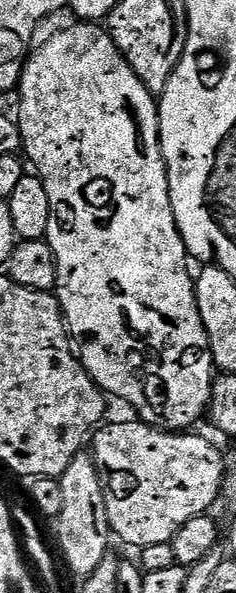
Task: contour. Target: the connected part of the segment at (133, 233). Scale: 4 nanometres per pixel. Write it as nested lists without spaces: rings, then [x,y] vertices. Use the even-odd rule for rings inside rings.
[[[75,22],[75,25],[73,25],[73,26],[72,26],[72,28],[63,28],[63,29],[61,29],[61,30],[60,30],[60,32],[55,32],[55,33],[53,33],[53,34],[52,34],[52,36],[51,36],[51,37],[49,37],[49,38],[48,38],[48,40],[47,40],[47,44],[43,44],[43,45],[41,45],[41,46],[40,46],[40,48],[39,48],[39,49],[37,49],[37,50],[36,50],[36,52],[35,52],[35,53],[34,53],[34,52],[33,52],[33,51],[32,51],[32,52],[31,52],[31,53],[30,53],[30,55],[28,55],[28,58],[27,58],[27,62],[26,62],[26,64],[24,64],[24,66],[23,66],[23,73],[22,73],[22,74],[21,74],[21,78],[20,78],[20,79],[19,79],[19,86],[18,86],[18,89],[17,89],[17,97],[18,97],[18,96],[19,96],[19,116],[18,116],[18,115],[17,115],[17,123],[18,123],[18,126],[19,126],[19,133],[20,133],[20,134],[21,134],[21,138],[22,138],[22,139],[23,139],[23,147],[22,147],[22,151],[23,151],[23,152],[24,152],[24,153],[26,153],[26,152],[27,152],[27,156],[28,156],[28,157],[27,157],[27,156],[26,156],[26,159],[27,159],[27,160],[28,160],[28,161],[29,161],[29,164],[30,164],[30,160],[29,160],[29,159],[31,159],[31,164],[32,164],[32,166],[33,166],[33,167],[35,167],[35,168],[36,168],[36,169],[35,169],[35,168],[32,168],[32,169],[34,169],[34,171],[35,171],[35,172],[36,172],[36,173],[37,173],[37,175],[38,175],[38,177],[39,177],[39,179],[40,179],[40,180],[42,180],[42,182],[43,182],[43,185],[44,185],[44,186],[45,186],[45,194],[49,194],[49,206],[50,206],[50,207],[51,207],[51,213],[50,213],[50,214],[49,214],[49,230],[48,230],[48,231],[47,231],[47,234],[46,234],[46,237],[45,237],[45,239],[46,239],[46,241],[47,241],[47,244],[48,244],[48,246],[49,246],[49,247],[50,247],[50,248],[51,248],[51,249],[52,249],[52,250],[53,250],[53,254],[54,254],[54,255],[55,255],[55,261],[56,261],[56,262],[57,262],[57,282],[56,282],[56,283],[55,283],[55,287],[54,287],[54,289],[53,289],[53,292],[54,292],[54,295],[56,295],[56,296],[58,296],[58,297],[59,297],[59,305],[60,305],[60,306],[61,306],[61,310],[62,310],[62,311],[63,311],[63,319],[64,319],[64,320],[66,320],[66,322],[67,322],[67,334],[68,334],[68,337],[69,337],[69,339],[70,339],[70,341],[71,341],[71,343],[72,343],[72,345],[73,345],[73,347],[74,347],[74,349],[75,349],[75,351],[76,351],[76,353],[77,353],[77,355],[78,355],[78,357],[79,357],[79,360],[80,360],[80,362],[82,362],[82,363],[83,363],[83,369],[85,369],[85,370],[86,370],[86,372],[87,372],[87,373],[88,373],[88,374],[89,374],[89,375],[91,375],[91,377],[92,377],[92,378],[93,378],[93,382],[94,382],[94,383],[95,383],[95,384],[96,384],[96,386],[97,386],[97,387],[99,387],[99,388],[101,388],[101,389],[103,389],[103,391],[104,391],[104,393],[106,393],[106,395],[107,395],[107,396],[108,396],[108,397],[111,397],[111,398],[114,398],[114,396],[116,396],[116,398],[117,398],[117,399],[119,399],[119,400],[124,400],[124,402],[125,402],[125,403],[127,403],[127,404],[132,404],[132,406],[133,406],[133,407],[135,407],[135,408],[136,408],[136,410],[137,410],[137,411],[139,411],[139,416],[138,416],[138,419],[139,419],[139,420],[140,420],[140,421],[142,421],[142,423],[145,423],[145,424],[150,424],[150,425],[152,425],[152,426],[154,426],[154,427],[156,427],[156,428],[161,428],[161,429],[164,429],[164,430],[191,430],[191,429],[194,429],[194,428],[191,428],[191,427],[193,427],[193,426],[194,426],[194,424],[195,424],[195,423],[197,423],[197,422],[198,422],[198,420],[199,420],[199,419],[201,419],[201,418],[202,418],[202,416],[203,416],[203,419],[204,419],[204,417],[206,417],[206,416],[207,416],[207,415],[208,415],[208,412],[209,412],[209,409],[210,409],[210,406],[211,406],[211,385],[212,385],[212,384],[214,384],[214,383],[215,383],[215,381],[216,381],[216,379],[217,379],[217,369],[216,369],[216,366],[215,366],[215,359],[213,359],[213,357],[211,357],[211,349],[210,349],[210,347],[211,347],[211,343],[210,343],[210,342],[209,342],[209,334],[208,334],[208,333],[207,333],[207,331],[206,331],[206,330],[205,330],[205,326],[204,326],[204,325],[203,325],[203,323],[202,323],[202,322],[201,322],[201,310],[200,310],[200,309],[199,309],[199,307],[198,307],[198,306],[197,306],[197,294],[196,294],[196,293],[195,293],[195,276],[194,276],[194,275],[193,275],[193,272],[190,272],[190,270],[189,270],[189,269],[187,269],[187,256],[188,256],[188,257],[189,257],[189,246],[188,246],[188,244],[186,244],[186,243],[185,243],[185,242],[184,242],[184,240],[183,240],[183,236],[182,236],[182,234],[181,234],[181,233],[179,233],[179,227],[178,227],[178,226],[177,226],[177,222],[176,222],[176,221],[175,221],[175,215],[174,215],[174,214],[173,214],[173,206],[172,206],[172,205],[171,205],[171,199],[170,199],[170,198],[169,198],[169,182],[168,182],[168,181],[167,181],[167,167],[166,167],[166,166],[165,166],[165,162],[164,162],[164,161],[163,161],[163,151],[162,151],[162,150],[161,150],[161,146],[160,146],[160,145],[159,145],[159,106],[158,106],[158,103],[157,103],[157,100],[156,100],[156,97],[155,97],[155,96],[154,96],[154,95],[153,95],[153,94],[152,94],[152,92],[150,92],[150,91],[149,91],[149,89],[148,89],[148,88],[147,88],[147,87],[145,87],[145,86],[144,86],[144,84],[143,84],[143,83],[142,83],[142,82],[141,82],[141,78],[137,78],[137,74],[133,74],[133,70],[132,70],[132,69],[131,69],[131,67],[130,67],[130,66],[129,66],[129,62],[128,62],[128,61],[127,61],[127,59],[125,59],[125,58],[124,58],[124,56],[123,56],[123,55],[122,55],[122,54],[121,54],[121,50],[120,50],[120,49],[119,49],[119,48],[118,48],[118,47],[117,47],[117,46],[116,46],[116,44],[115,44],[115,43],[114,43],[114,42],[113,42],[113,38],[112,38],[112,37],[111,37],[111,34],[110,34],[110,32],[108,32],[108,31],[107,31],[107,29],[106,29],[106,27],[103,27],[103,26],[100,26],[100,25],[99,25],[99,24],[98,24],[98,23],[95,23],[95,22]]]

